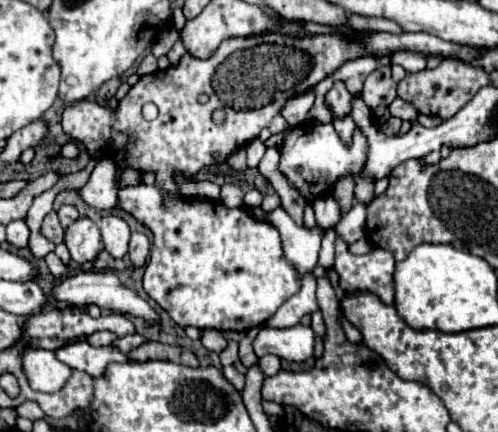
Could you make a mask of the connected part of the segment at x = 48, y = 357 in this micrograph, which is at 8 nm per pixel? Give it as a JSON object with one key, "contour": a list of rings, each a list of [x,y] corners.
{"contour":[[[29,348],[23,352],[23,372],[37,392],[57,392],[71,376],[71,368],[55,358],[49,350]]]}

